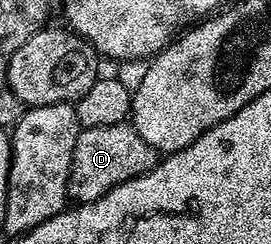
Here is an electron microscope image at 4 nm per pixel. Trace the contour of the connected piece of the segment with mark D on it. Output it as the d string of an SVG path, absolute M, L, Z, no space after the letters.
M124 123L109 127L80 128L77 147L73 147L73 163L69 167L67 195L72 202L96 201L113 187L147 173L157 163L157 151L141 135L134 125Z

